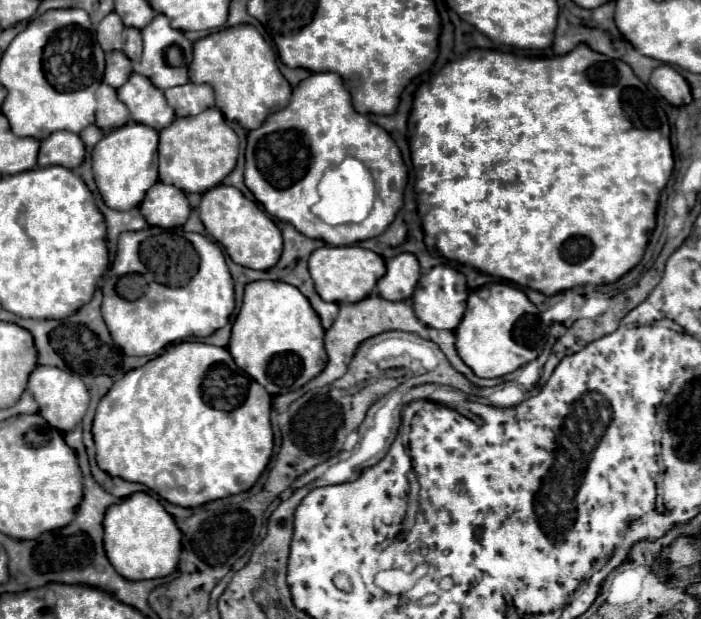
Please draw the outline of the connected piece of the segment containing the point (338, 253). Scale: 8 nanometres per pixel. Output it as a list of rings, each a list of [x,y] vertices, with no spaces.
[[[324,245],[316,249],[308,259],[308,269],[316,287],[316,293],[330,303],[356,303],[364,297],[368,297],[380,277],[384,277],[386,265],[380,255],[376,255],[370,249],[352,245],[352,247],[330,247]]]

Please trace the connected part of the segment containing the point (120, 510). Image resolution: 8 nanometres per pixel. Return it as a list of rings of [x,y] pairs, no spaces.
[[[134,493],[130,497],[126,497],[120,503],[110,505],[106,515],[104,515],[104,549],[106,549],[106,555],[108,555],[110,563],[116,567],[116,571],[120,575],[124,575],[126,579],[132,579],[132,581],[156,579],[156,577],[170,575],[178,565],[180,539],[182,539],[182,533],[176,527],[172,515],[168,515],[166,509],[160,505],[160,501],[148,493]]]

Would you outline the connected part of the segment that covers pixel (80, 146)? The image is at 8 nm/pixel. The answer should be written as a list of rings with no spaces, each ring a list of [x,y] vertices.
[[[70,131],[52,133],[48,139],[40,143],[38,167],[62,165],[66,169],[76,169],[84,159],[84,143],[78,135]]]

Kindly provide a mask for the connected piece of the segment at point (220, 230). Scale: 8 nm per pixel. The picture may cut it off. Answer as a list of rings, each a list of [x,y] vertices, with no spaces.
[[[216,185],[208,189],[200,201],[200,221],[204,223],[208,235],[212,235],[226,249],[230,259],[242,267],[270,269],[282,255],[280,229],[256,201],[246,199],[236,187]]]

